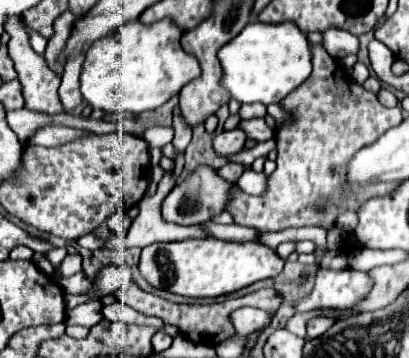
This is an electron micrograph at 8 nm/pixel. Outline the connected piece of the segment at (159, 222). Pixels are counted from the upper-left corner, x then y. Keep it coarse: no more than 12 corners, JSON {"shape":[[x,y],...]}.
{"shape":[[165,172],[153,196],[137,204],[123,246],[149,246],[187,238],[207,238],[201,226],[175,226],[161,218],[161,202],[173,190]]}

